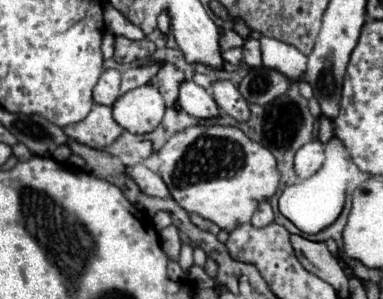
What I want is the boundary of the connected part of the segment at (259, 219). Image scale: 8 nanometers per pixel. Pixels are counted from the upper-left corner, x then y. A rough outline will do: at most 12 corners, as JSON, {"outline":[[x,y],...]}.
{"outline":[[264,200],[258,204],[252,226],[264,228],[274,220],[270,204]]}

